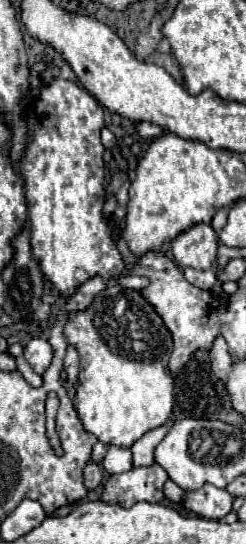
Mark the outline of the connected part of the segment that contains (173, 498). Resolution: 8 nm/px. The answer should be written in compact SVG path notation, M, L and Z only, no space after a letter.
M166 482L164 484L164 496L170 500L170 502L180 502L182 500L182 496L184 496L184 490L180 490L174 482Z

